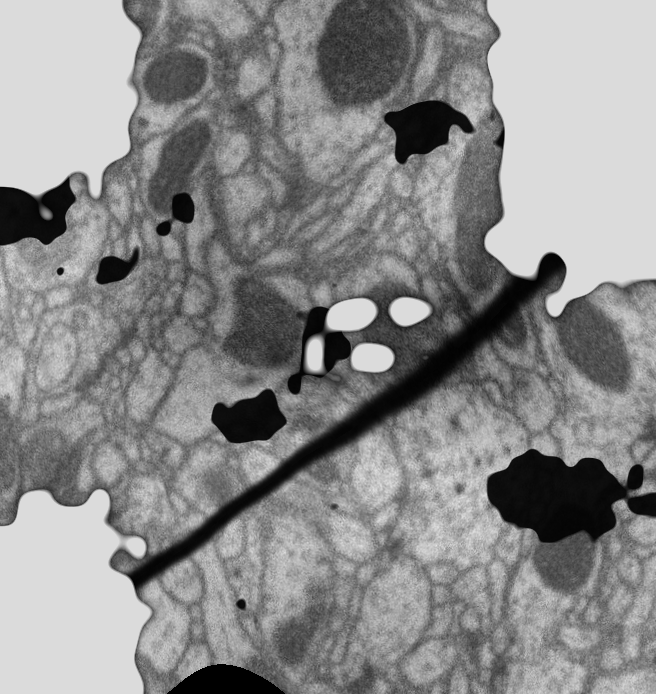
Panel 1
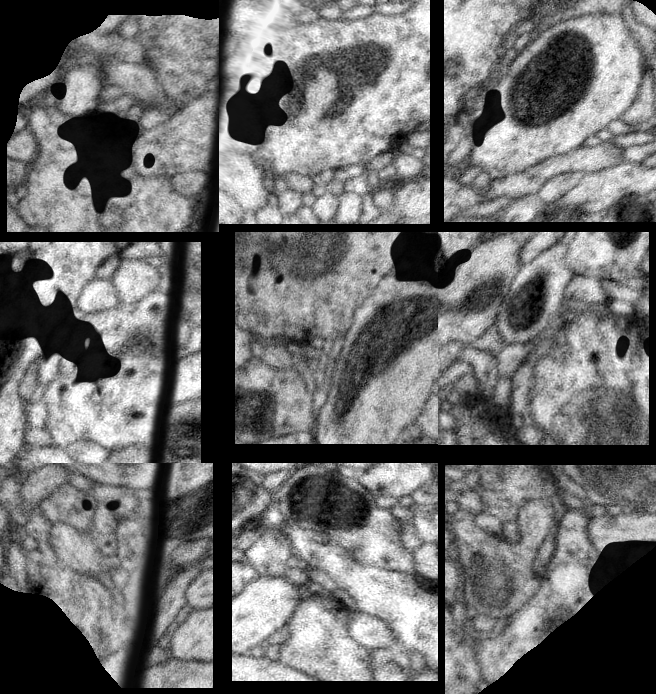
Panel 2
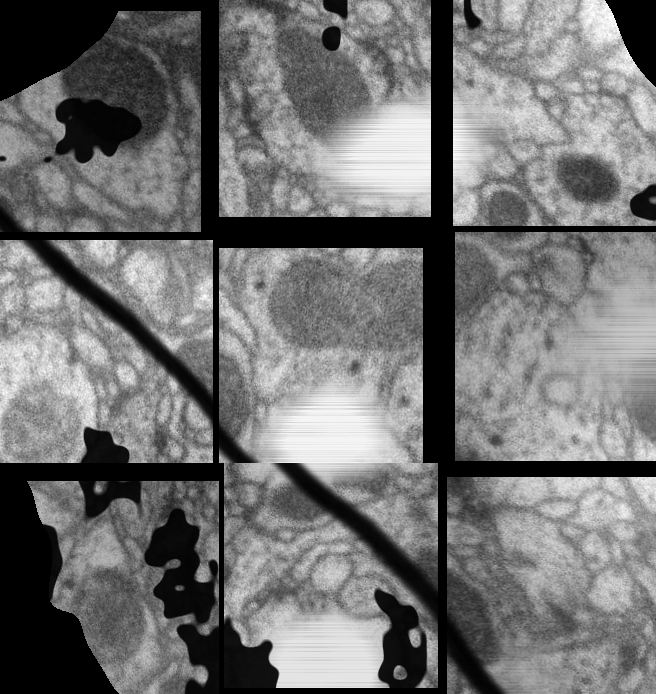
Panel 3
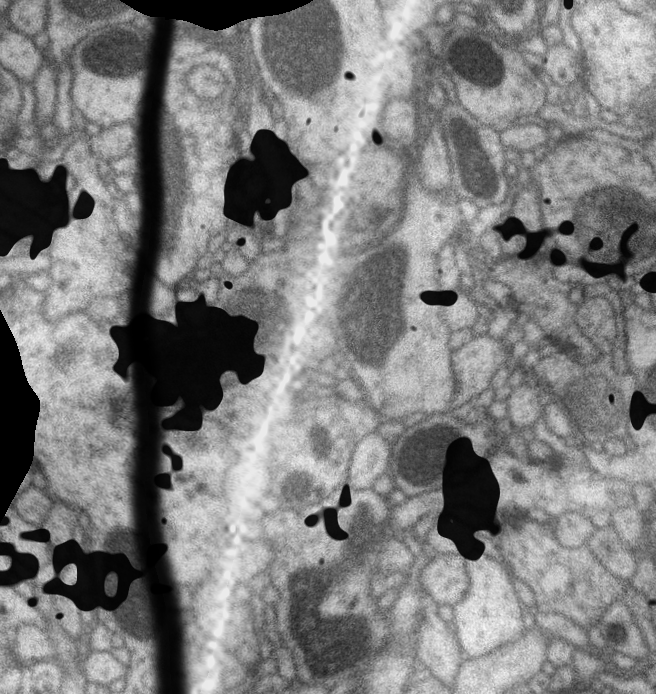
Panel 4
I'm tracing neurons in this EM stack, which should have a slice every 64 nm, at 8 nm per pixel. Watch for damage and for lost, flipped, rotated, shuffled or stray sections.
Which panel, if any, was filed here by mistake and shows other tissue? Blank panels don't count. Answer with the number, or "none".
none

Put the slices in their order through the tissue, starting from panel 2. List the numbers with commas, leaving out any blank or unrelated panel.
2, 4, 3, 1

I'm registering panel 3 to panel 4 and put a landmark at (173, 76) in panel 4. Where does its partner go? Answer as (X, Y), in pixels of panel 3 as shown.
(253, 26)

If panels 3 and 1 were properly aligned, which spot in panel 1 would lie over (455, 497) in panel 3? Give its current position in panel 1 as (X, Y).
(388, 518)

